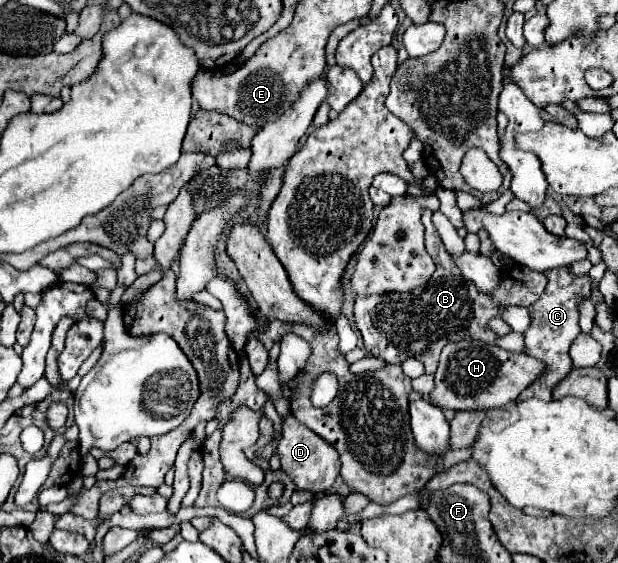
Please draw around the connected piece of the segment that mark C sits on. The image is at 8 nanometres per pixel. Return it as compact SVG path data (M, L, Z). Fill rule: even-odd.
M568 266L564 268L552 268L544 272L548 278L546 290L538 302L528 306L532 324L524 334L524 354L540 360L544 364L544 372L520 394L520 400L526 400L530 396L536 396L540 400L552 400L552 388L572 370L572 360L568 356L568 348L580 334L578 326L578 306L582 300L590 298L590 276L574 276Z

